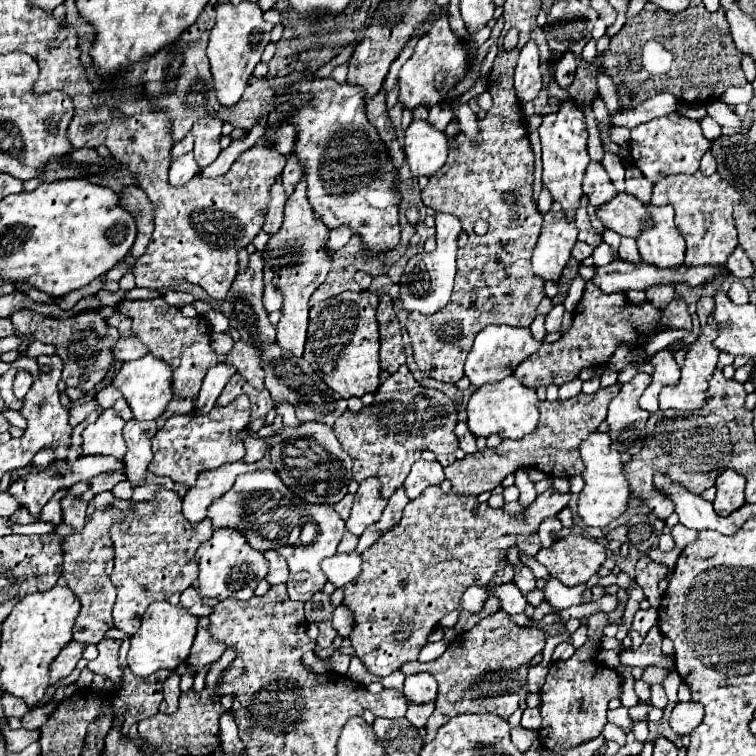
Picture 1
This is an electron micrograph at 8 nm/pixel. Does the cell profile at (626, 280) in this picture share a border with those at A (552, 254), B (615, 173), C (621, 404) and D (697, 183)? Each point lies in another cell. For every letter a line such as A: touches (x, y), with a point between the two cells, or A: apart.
A: apart
B: apart
C: apart
D: touches (703, 266)

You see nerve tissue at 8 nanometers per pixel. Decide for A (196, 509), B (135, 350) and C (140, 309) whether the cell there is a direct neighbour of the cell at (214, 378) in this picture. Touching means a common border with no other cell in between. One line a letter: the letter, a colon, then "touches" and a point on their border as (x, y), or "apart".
A: apart
B: apart
C: touches (204, 376)

